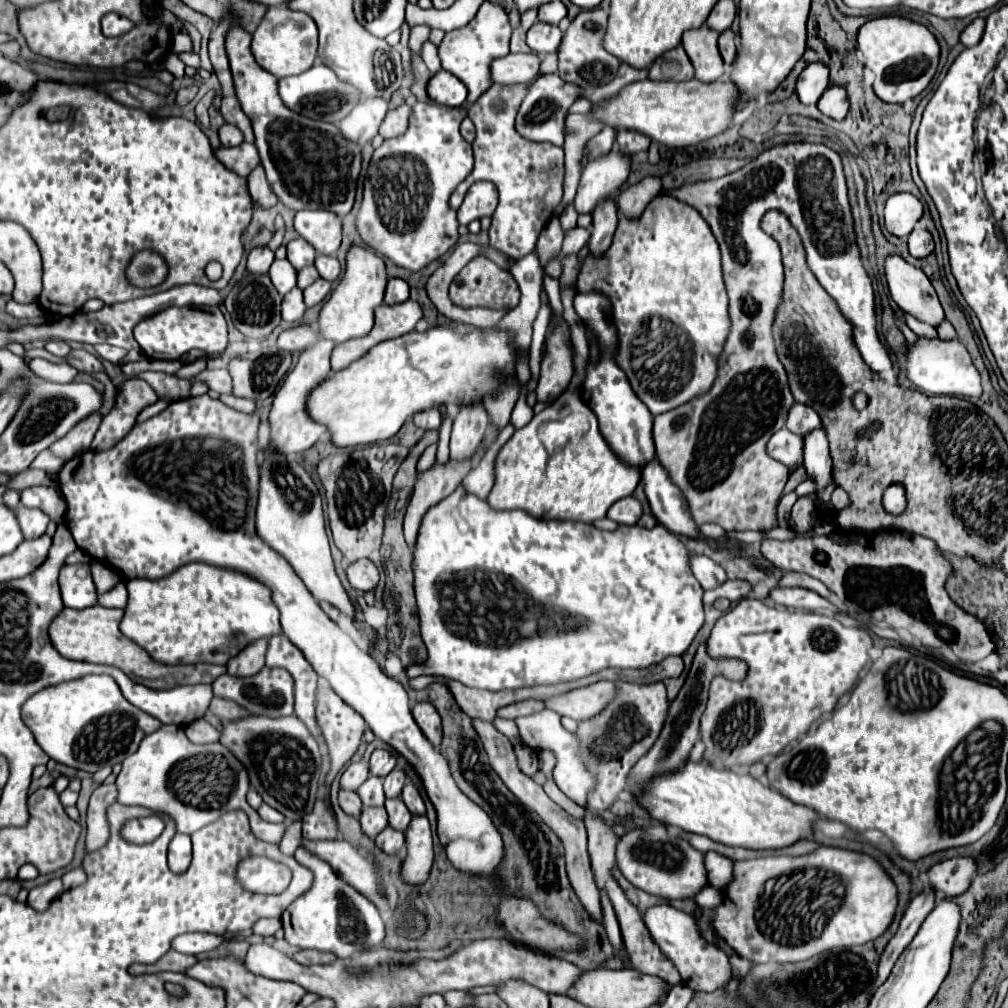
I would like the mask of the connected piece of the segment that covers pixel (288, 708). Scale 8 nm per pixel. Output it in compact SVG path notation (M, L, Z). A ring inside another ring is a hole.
M264 666L254 676L230 676L224 674L216 678L214 694L220 698L228 698L244 706L254 716L268 716L268 718L280 718L294 714L294 680L288 670L284 668L268 668Z

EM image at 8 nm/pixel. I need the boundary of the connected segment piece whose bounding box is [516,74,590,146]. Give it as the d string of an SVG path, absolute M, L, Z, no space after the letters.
M544 74L536 78L530 84L530 92L520 106L520 112L516 118L518 132L534 142L552 142L556 146L562 146L564 144L564 120L568 116L572 102L578 98L578 94L590 94L590 90L582 90L574 84L568 84L558 74Z

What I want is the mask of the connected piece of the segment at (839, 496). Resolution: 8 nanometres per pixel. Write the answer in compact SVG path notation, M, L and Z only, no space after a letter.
M839 486L835 488L831 496L831 502L837 511L848 506L848 494Z

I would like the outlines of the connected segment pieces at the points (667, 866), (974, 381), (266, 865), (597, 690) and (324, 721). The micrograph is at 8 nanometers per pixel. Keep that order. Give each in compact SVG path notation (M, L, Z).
M654 824L648 830L626 832L616 846L616 862L628 882L654 896L668 900L692 900L710 882L704 868L704 854L664 824Z
M920 338L920 342L912 346L908 352L906 374L926 394L944 394L944 396L958 396L958 398L974 398L982 394L980 374L974 368L970 354L960 340L942 342L940 338L936 340Z
M250 856L236 868L236 878L244 890L260 894L280 894L290 884L290 868L266 856Z
M600 680L590 686L582 686L570 690L560 696L552 696L544 700L544 706L558 712L560 716L570 716L574 720L586 720L602 712L602 708L612 700L616 694L616 686L610 680Z
M318 688L316 718L318 718L320 734L322 734L324 742L326 742L326 752L328 752L328 772L326 772L324 782L326 782L326 790L330 790L334 776L356 754L356 750L358 750L360 742L362 742L362 736L364 736L364 730L368 728L368 724L364 722L364 718L354 708L350 708L342 698L336 696L336 692L332 692L328 688Z

